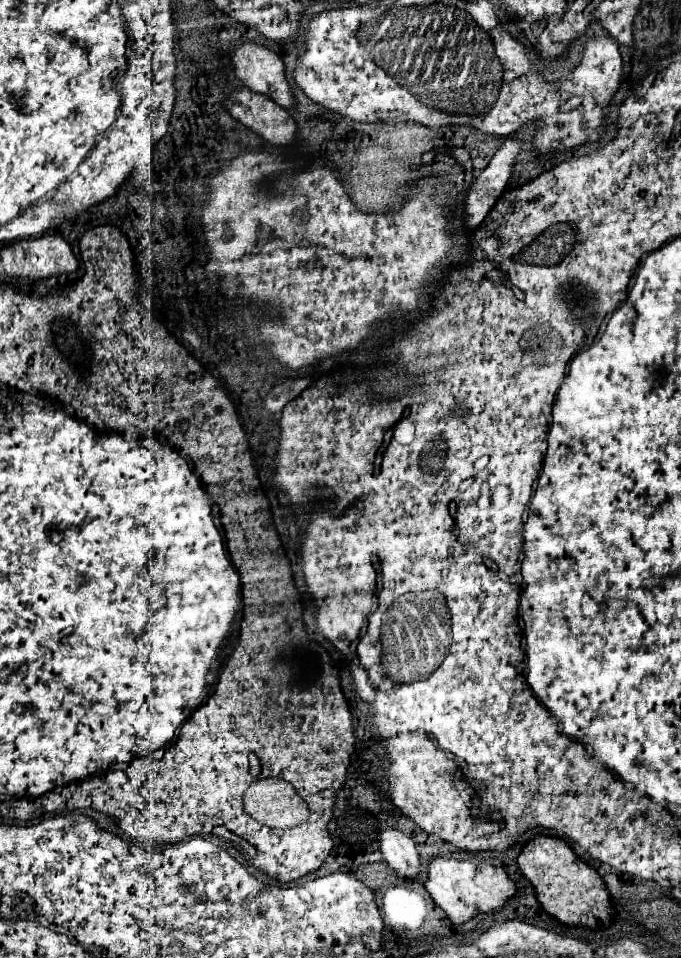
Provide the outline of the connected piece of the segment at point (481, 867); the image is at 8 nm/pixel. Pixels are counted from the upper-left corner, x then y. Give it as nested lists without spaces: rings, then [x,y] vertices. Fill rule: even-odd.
[[[434,858],[428,868],[428,880],[424,886],[432,894],[432,900],[446,912],[448,920],[456,926],[468,922],[478,914],[504,908],[516,896],[516,884],[504,872],[504,868],[486,862],[476,864],[454,858]]]

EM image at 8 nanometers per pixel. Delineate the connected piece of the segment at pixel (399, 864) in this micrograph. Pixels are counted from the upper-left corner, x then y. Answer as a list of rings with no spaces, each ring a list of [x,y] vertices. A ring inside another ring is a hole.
[[[388,828],[382,832],[380,852],[388,866],[404,882],[414,882],[420,876],[420,854],[416,850],[416,844],[398,828]]]

